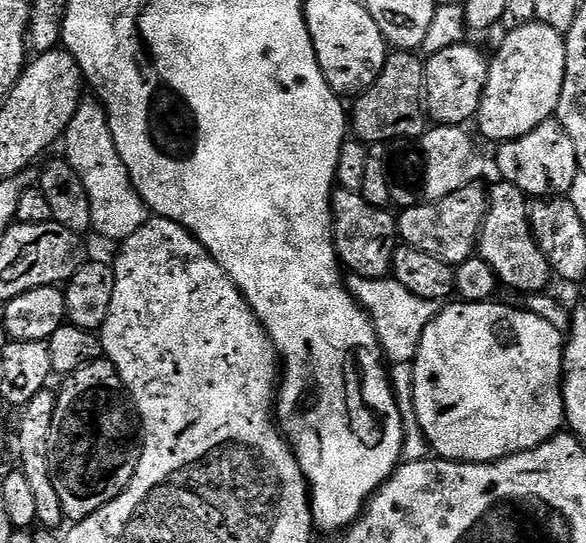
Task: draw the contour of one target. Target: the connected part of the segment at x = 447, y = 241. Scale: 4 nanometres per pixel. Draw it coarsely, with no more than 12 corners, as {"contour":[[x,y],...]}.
{"contour":[[479,182],[398,215],[407,246],[457,264],[478,251]]}

